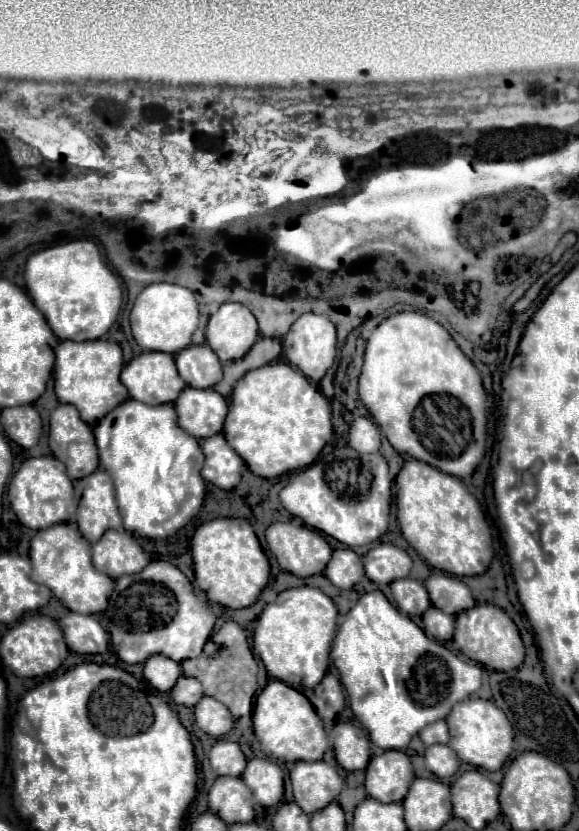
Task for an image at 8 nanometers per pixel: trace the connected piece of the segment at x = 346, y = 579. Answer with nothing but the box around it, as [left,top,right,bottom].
[324,548,364,590]

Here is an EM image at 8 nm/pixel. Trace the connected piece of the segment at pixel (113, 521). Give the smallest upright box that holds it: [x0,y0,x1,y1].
[78,468,122,542]

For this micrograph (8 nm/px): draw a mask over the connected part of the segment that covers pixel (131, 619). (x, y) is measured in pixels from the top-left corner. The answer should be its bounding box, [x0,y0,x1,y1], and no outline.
[106,560,216,664]

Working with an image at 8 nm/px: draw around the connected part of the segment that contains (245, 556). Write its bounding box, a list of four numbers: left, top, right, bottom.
[192,518,270,608]

